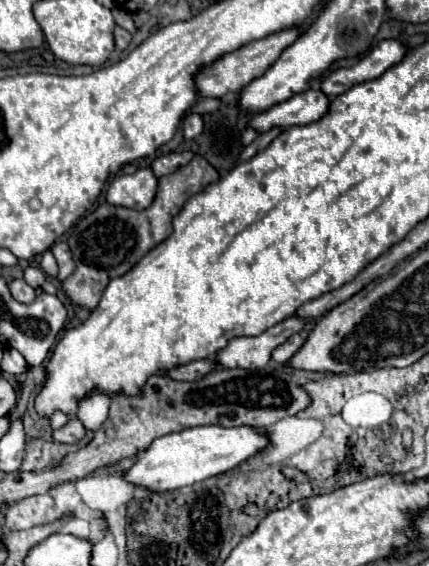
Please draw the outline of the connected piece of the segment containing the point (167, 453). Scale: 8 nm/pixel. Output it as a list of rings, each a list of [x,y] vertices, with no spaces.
[[[212,424],[188,428],[176,434],[160,436],[146,450],[140,450],[134,456],[134,464],[124,472],[124,478],[134,486],[142,486],[156,492],[178,490],[236,468],[240,462],[252,458],[258,450],[262,450],[266,442],[266,434],[260,434],[250,426],[224,428]]]

